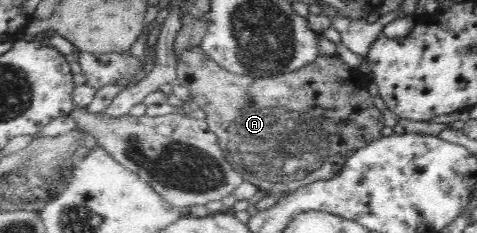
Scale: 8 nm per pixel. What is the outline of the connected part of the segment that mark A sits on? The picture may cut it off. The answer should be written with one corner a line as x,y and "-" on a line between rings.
197,45
185,49
178,56
176,73
178,84
189,88
194,102
205,112
207,124
210,131
217,135
226,161
245,181
257,185
276,199
313,183
309,175
321,169
321,163
323,180
333,177
335,169
339,171
355,151
381,139
381,130
386,127
382,113
375,107
369,94
369,76
348,66
339,55
319,53
313,63
297,71
283,76
253,78
223,69

